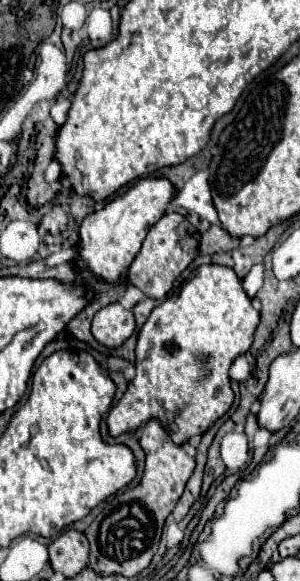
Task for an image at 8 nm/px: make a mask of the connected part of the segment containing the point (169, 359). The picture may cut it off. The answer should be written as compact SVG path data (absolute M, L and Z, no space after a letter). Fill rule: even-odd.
M208 264L196 268L194 276L172 296L168 296L160 306L152 310L138 334L136 344L136 376L128 384L122 400L110 410L106 424L110 436L120 436L124 432L138 430L152 418L168 430L168 436L176 446L192 442L196 436L204 434L218 418L222 418L234 402L234 392L230 388L228 370L236 356L248 352L254 330L260 322L258 310L252 306L252 300L246 296L242 282L236 272L228 266Z

